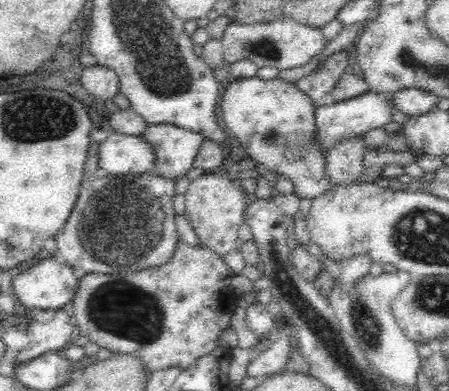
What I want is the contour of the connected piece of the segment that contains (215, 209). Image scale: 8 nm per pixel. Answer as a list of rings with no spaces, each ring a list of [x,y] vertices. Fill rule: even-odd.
[[[204,172],[190,182],[185,194],[185,217],[203,246],[216,252],[220,257],[227,256],[237,246],[239,228],[244,224],[246,211],[245,194],[233,186],[232,180],[213,172]]]

